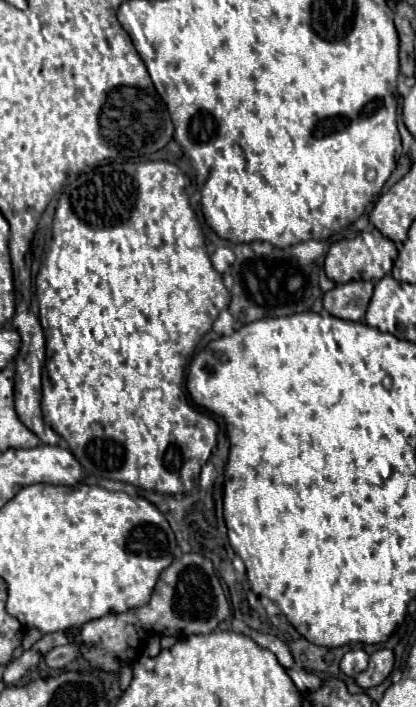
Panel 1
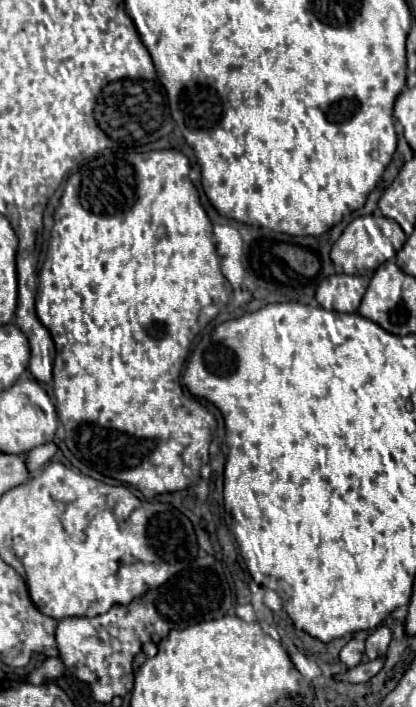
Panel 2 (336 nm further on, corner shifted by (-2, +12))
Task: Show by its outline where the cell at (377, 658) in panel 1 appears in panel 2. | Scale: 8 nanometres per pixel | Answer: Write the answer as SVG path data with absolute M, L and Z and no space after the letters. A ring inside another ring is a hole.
M385 624L377 626L367 638L367 646L365 646L367 658L375 660L375 658L383 656L387 652L387 648L389 648L389 642L391 642L391 630Z

